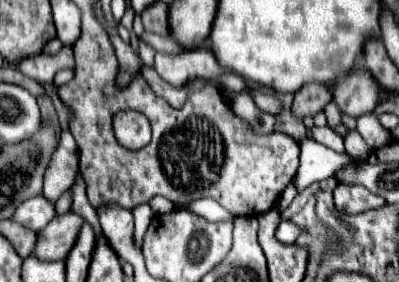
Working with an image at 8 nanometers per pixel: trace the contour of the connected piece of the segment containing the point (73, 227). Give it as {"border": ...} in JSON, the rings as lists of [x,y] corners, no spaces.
{"border":[[[68,211],[62,217],[54,217],[40,233],[32,251],[32,257],[40,261],[62,261],[72,249],[78,231],[82,225],[82,217],[74,211]]]}

